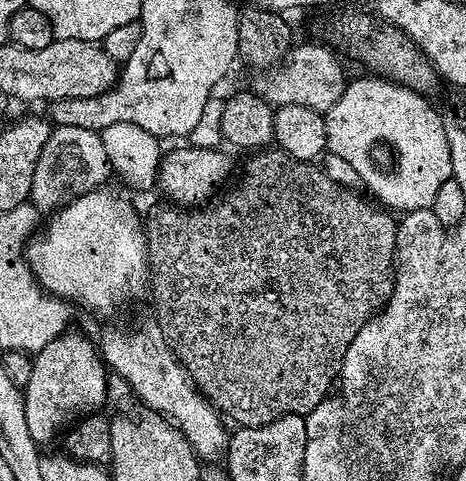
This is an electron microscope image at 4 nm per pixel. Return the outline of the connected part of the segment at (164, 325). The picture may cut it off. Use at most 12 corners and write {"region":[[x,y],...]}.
{"region":[[259,149],[144,216],[156,318],[229,421],[308,415],[399,221]]}

